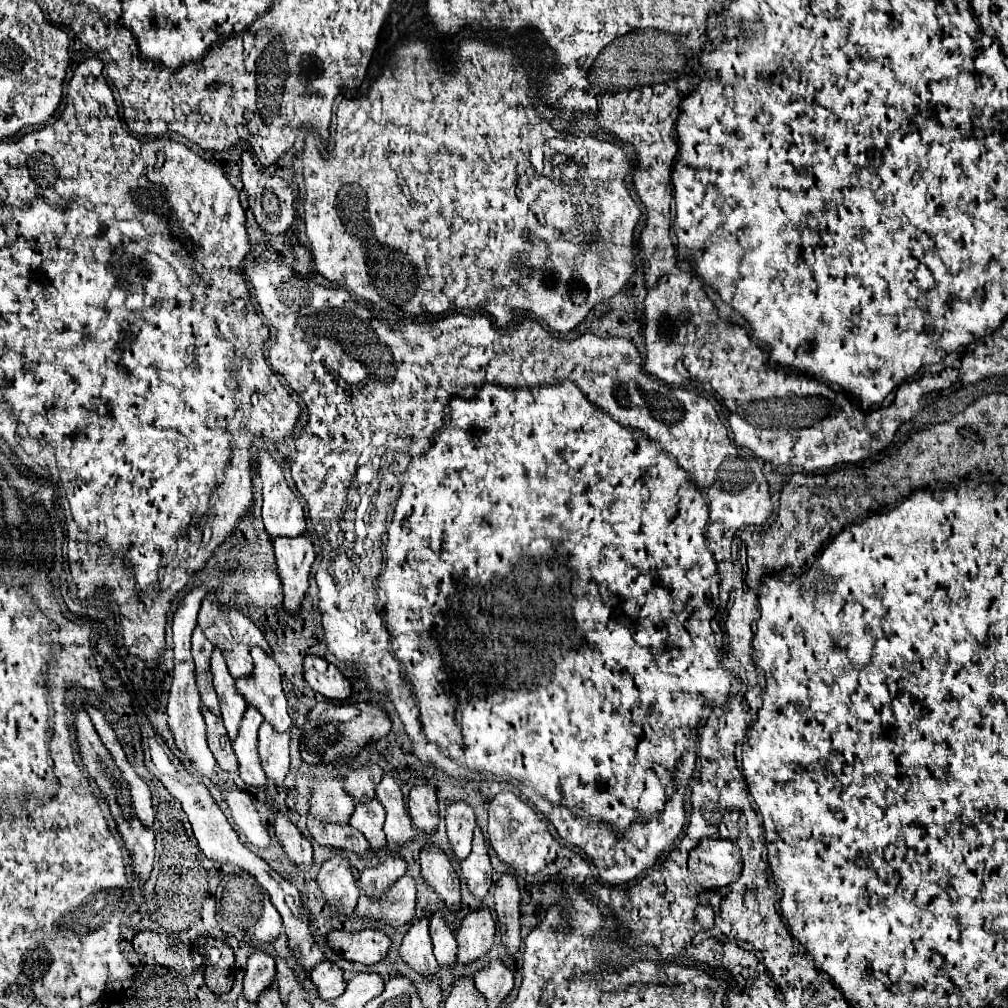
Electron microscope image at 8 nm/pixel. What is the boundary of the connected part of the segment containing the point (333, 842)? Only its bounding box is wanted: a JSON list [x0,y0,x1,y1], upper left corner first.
[308,813,370,853]

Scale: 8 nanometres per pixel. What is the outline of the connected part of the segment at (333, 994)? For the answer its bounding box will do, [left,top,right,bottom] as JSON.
[310,963,346,1001]

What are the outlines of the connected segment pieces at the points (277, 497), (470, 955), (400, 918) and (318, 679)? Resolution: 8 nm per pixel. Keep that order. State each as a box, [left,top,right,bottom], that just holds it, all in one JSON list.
[[256,449,306,537],[456,907,494,963],[356,873,416,925],[304,655,352,699]]

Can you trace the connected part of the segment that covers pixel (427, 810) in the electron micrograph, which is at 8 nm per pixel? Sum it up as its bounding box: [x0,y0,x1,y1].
[408,785,438,833]

